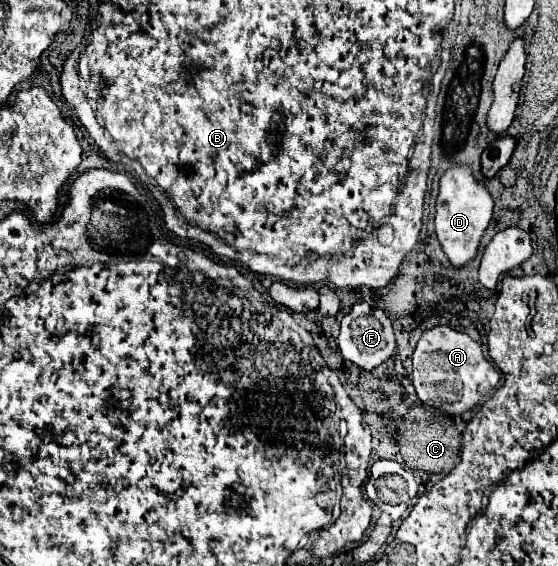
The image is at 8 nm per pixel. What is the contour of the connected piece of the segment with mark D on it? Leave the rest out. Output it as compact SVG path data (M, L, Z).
M452 166L440 178L440 194L436 200L436 234L452 266L468 264L476 252L486 226L492 220L494 200L484 184L480 184L470 166Z

